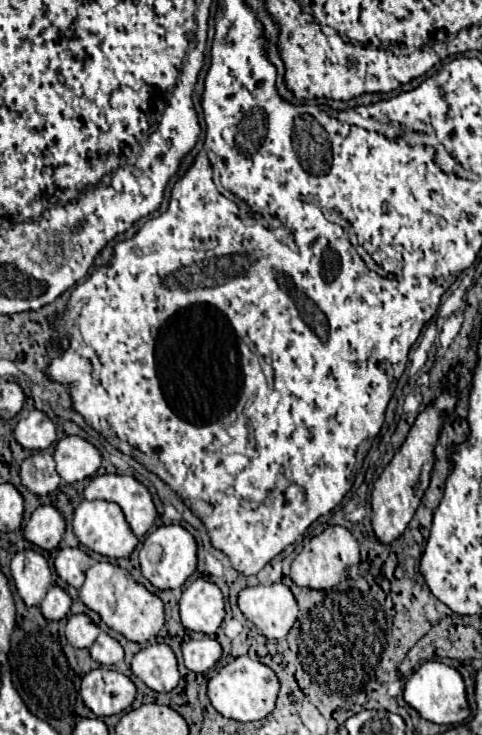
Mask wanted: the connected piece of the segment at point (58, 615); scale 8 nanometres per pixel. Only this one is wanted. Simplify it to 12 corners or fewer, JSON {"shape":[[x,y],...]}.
{"shape":[[50,587],[38,605],[44,619],[60,621],[70,611],[70,595]]}

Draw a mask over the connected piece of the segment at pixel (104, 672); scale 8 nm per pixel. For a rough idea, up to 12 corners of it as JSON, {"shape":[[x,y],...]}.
{"shape":[[100,667],[84,675],[80,695],[96,717],[128,709],[136,687]]}

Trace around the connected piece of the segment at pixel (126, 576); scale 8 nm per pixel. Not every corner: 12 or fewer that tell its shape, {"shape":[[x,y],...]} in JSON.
{"shape":[[94,563],[80,601],[134,643],[164,625],[164,603],[126,569]]}

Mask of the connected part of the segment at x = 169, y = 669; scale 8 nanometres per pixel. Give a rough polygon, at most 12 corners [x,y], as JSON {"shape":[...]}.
{"shape":[[168,645],[132,659],[132,673],[152,691],[170,693],[180,679]]}

